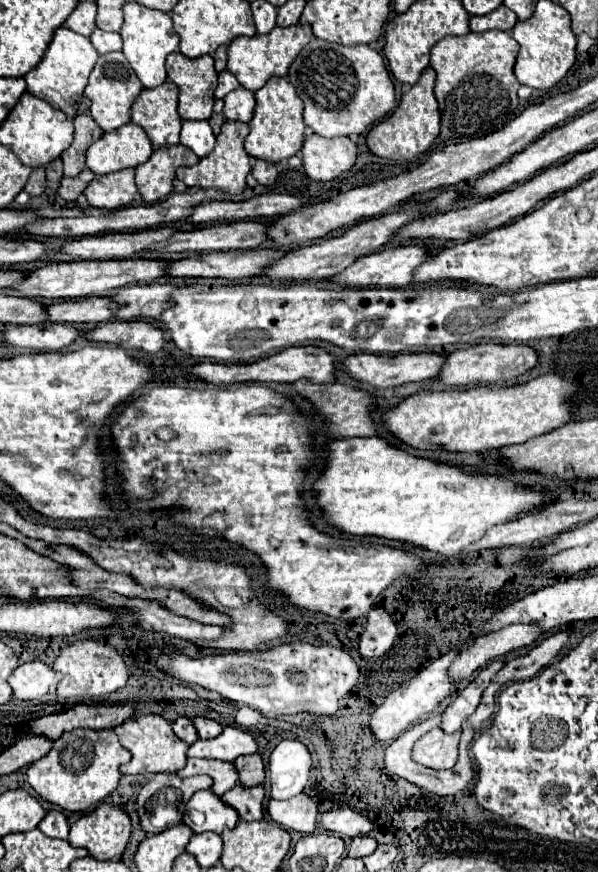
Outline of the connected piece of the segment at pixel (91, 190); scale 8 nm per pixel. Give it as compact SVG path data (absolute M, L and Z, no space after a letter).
M134 168L118 170L106 176L96 176L84 196L90 206L94 208L106 208L116 210L122 206L128 206L134 200L134 194L138 192L134 182Z

